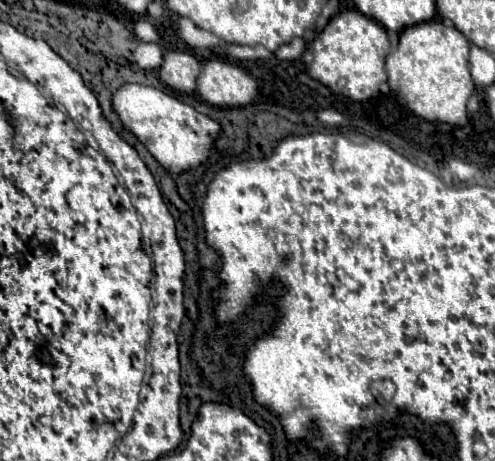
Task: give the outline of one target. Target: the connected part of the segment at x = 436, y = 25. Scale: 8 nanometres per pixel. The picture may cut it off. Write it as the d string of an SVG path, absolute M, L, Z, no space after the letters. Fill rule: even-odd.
M438 20L416 24L400 34L398 48L386 58L388 86L398 100L424 120L460 126L468 122L467 102L474 92L468 70L470 44L456 28L446 28Z

